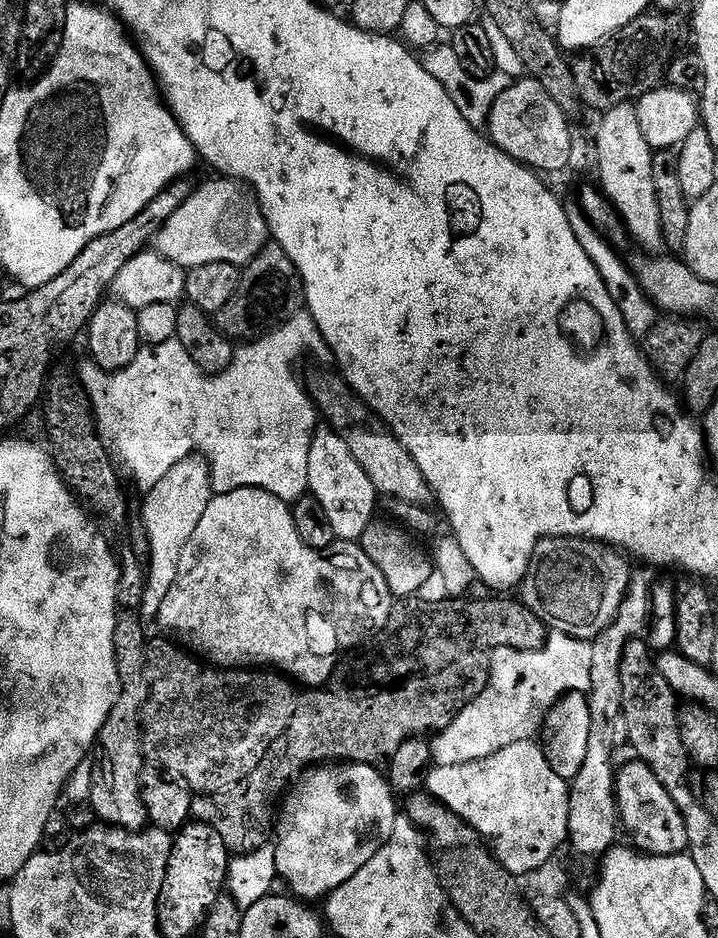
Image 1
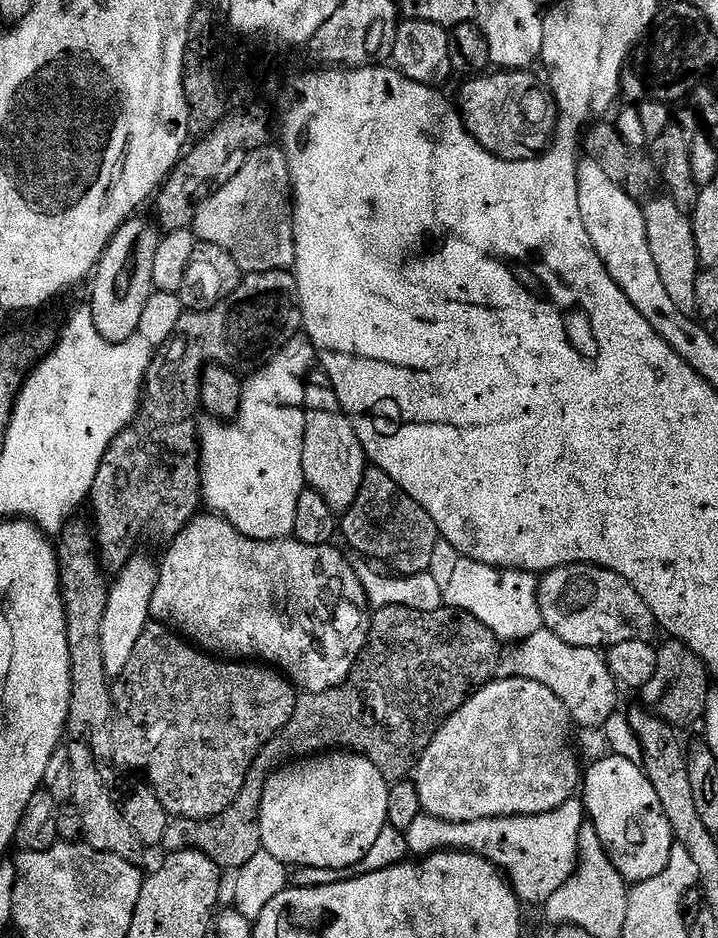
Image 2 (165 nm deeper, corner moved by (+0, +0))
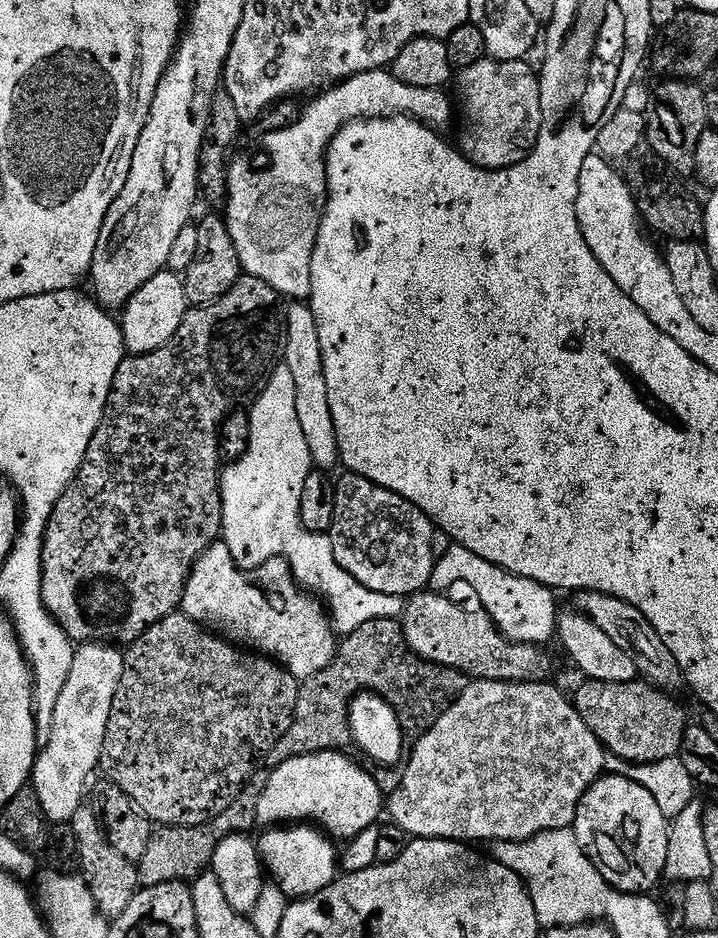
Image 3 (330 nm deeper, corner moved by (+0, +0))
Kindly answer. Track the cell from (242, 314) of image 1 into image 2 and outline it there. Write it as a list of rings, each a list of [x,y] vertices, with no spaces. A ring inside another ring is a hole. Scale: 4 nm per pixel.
[[[250,272],[241,279],[238,290],[224,299],[223,304],[201,312],[184,311],[174,326],[174,334],[163,345],[161,354],[153,355],[148,367],[146,391],[140,402],[135,420],[123,428],[106,450],[94,478],[90,493],[94,543],[98,559],[109,573],[117,574],[126,562],[137,555],[143,540],[171,542],[201,511],[202,482],[200,481],[200,441],[198,419],[200,406],[200,373],[209,364],[220,364],[237,374],[260,371],[265,364],[283,350],[301,331],[304,319],[300,309],[300,295],[296,277],[287,272]]]

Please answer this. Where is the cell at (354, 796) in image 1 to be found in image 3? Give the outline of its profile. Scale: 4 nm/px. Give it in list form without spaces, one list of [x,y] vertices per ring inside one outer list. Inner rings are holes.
[[[340,750],[306,753],[302,756],[292,757],[282,766],[271,769],[268,773],[266,790],[258,798],[257,825],[284,826],[289,822],[311,822],[319,826],[333,841],[347,842],[353,840],[362,830],[373,827],[377,823],[380,812],[385,811],[386,796],[380,792],[378,782],[373,773],[364,769],[362,765],[355,764]]]

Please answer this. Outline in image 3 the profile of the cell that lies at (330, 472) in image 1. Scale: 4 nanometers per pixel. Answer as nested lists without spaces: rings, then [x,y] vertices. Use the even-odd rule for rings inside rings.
[[[292,302],[287,305],[286,330],[284,331],[283,367],[290,370],[294,377],[294,407],[298,409],[298,423],[302,426],[302,434],[306,434],[306,446],[310,446],[310,458],[313,465],[320,470],[332,470],[340,464],[340,447],[338,434],[334,430],[334,414],[330,414],[330,390],[326,386],[326,370],[322,362],[322,342],[318,342],[318,322],[314,318],[311,307],[304,302]]]

